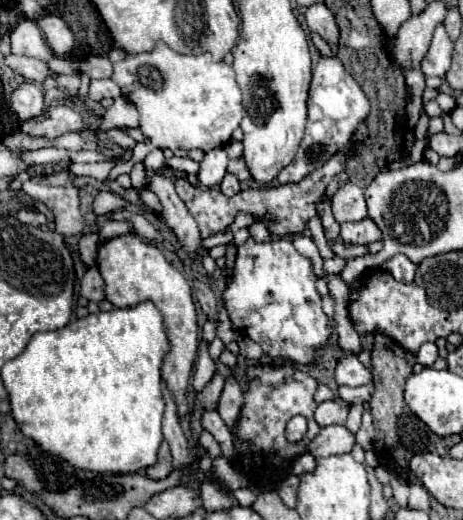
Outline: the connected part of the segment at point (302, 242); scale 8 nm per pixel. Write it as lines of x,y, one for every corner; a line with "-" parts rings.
295,236
293,244
303,256
307,256
307,258
311,258
315,262
315,270
319,270
319,276
323,276
323,272
321,272
321,256
319,256
319,250
317,250
315,242
311,238
307,238
307,236

